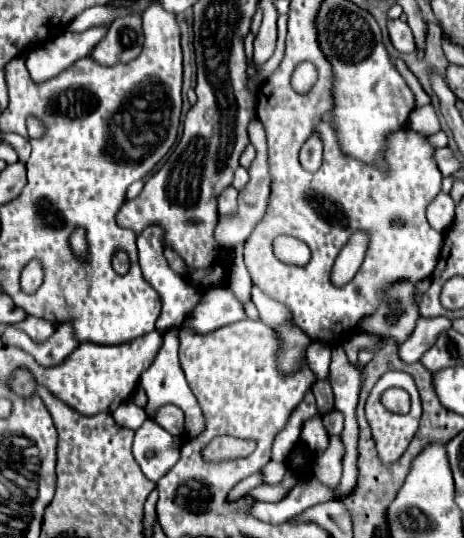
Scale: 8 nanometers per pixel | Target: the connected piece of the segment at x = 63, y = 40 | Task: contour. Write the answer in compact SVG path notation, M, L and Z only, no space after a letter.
M109 26L89 28L81 34L61 32L45 42L45 46L37 46L27 54L27 70L35 84L47 82L69 68L75 60L91 54L91 50L99 44L99 40L107 34Z

